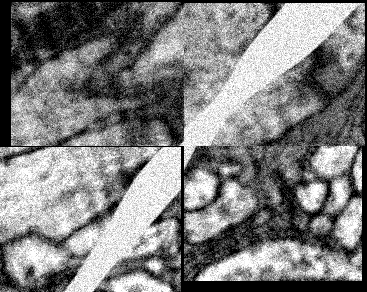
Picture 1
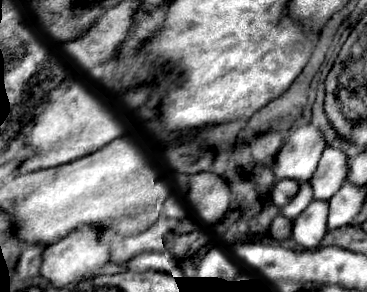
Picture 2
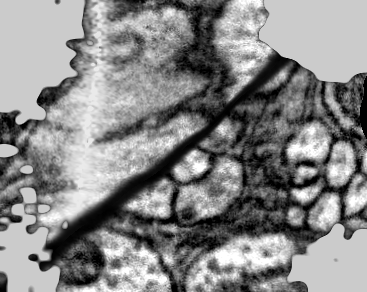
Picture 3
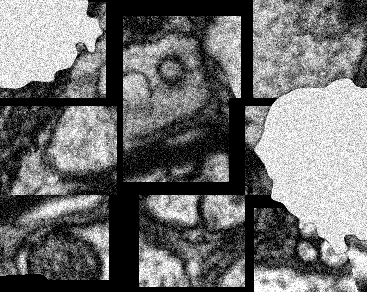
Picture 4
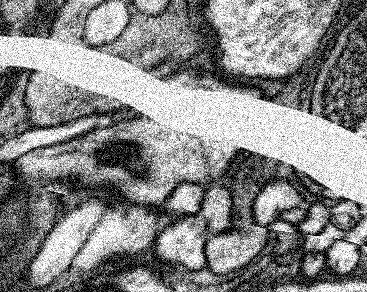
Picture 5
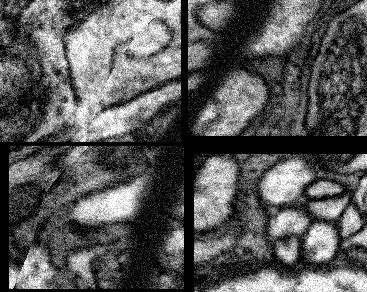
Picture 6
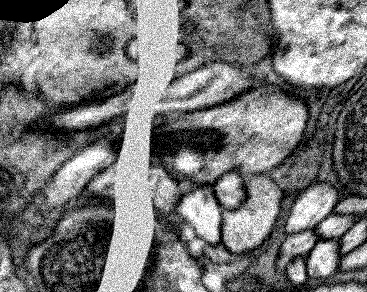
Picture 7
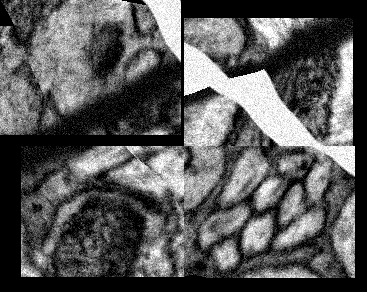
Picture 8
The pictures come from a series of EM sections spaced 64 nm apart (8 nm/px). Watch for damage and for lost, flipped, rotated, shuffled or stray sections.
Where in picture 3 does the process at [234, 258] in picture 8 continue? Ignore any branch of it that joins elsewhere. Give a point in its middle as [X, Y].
[296, 216]

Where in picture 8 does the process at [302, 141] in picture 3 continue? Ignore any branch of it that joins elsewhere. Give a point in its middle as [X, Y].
[253, 166]

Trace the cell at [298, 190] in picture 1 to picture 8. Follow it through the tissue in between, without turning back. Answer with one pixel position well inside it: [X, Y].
[296, 166]

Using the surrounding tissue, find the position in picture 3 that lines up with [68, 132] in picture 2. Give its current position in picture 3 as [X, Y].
[51, 160]

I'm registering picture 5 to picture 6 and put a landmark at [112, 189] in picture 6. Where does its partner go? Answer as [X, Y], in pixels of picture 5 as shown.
[73, 208]

